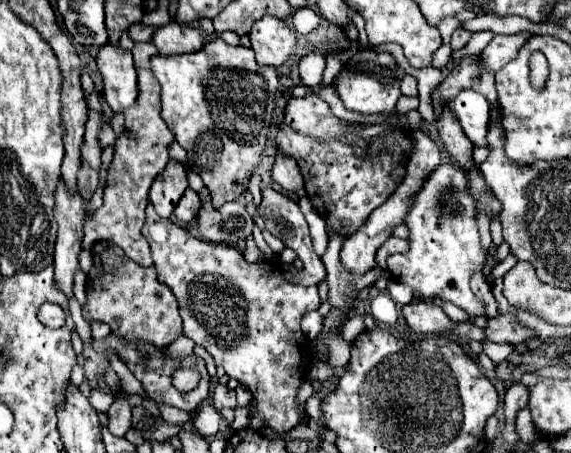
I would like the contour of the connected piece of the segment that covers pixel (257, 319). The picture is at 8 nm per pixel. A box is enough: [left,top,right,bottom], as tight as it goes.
[143,204,321,434]

